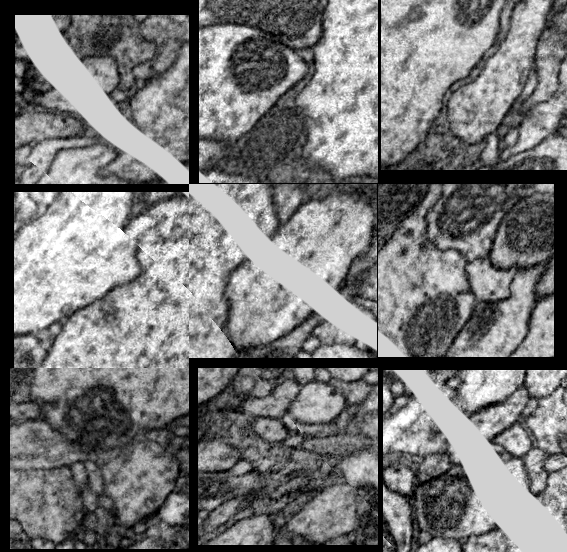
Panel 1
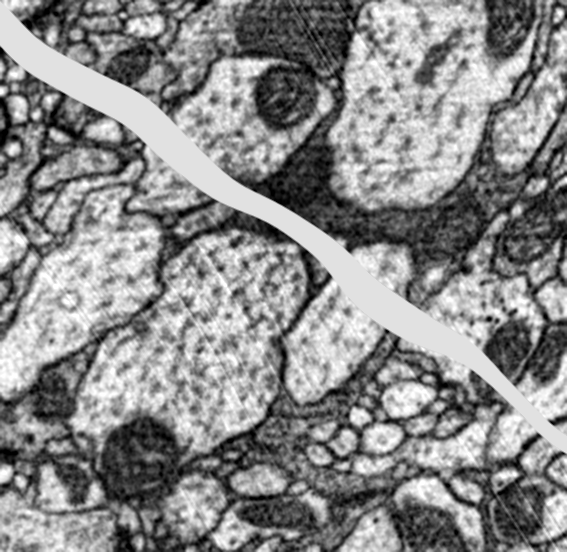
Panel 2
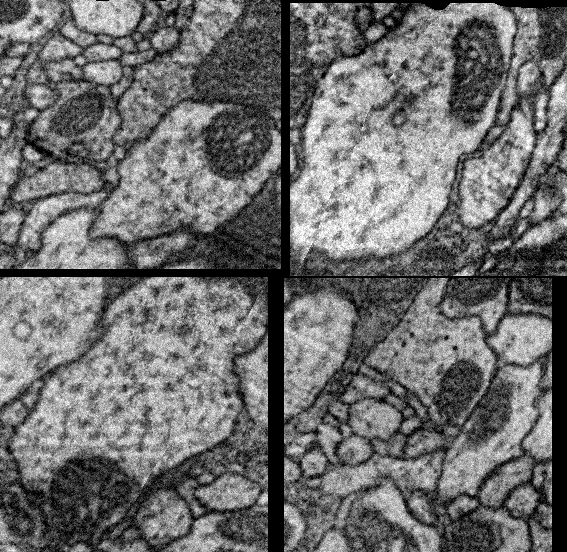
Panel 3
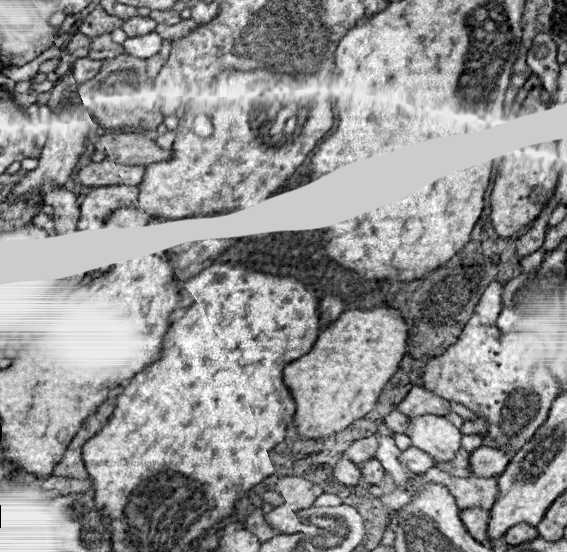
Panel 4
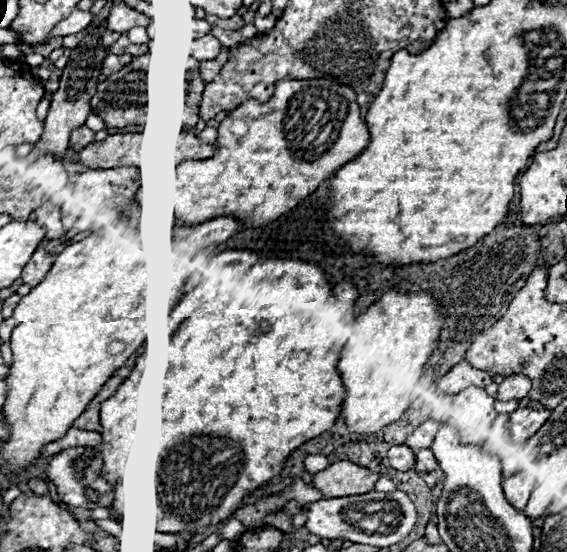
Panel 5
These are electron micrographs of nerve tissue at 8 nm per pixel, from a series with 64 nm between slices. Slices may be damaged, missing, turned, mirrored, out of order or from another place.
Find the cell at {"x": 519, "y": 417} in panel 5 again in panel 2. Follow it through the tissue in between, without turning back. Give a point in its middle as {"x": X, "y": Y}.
{"x": 453, "y": 419}

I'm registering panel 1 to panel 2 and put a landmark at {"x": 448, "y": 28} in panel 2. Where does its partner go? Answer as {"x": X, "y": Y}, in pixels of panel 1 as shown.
{"x": 411, "y": 0}

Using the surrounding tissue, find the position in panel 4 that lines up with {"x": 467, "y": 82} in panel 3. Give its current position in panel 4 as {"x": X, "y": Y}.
{"x": 481, "y": 54}

